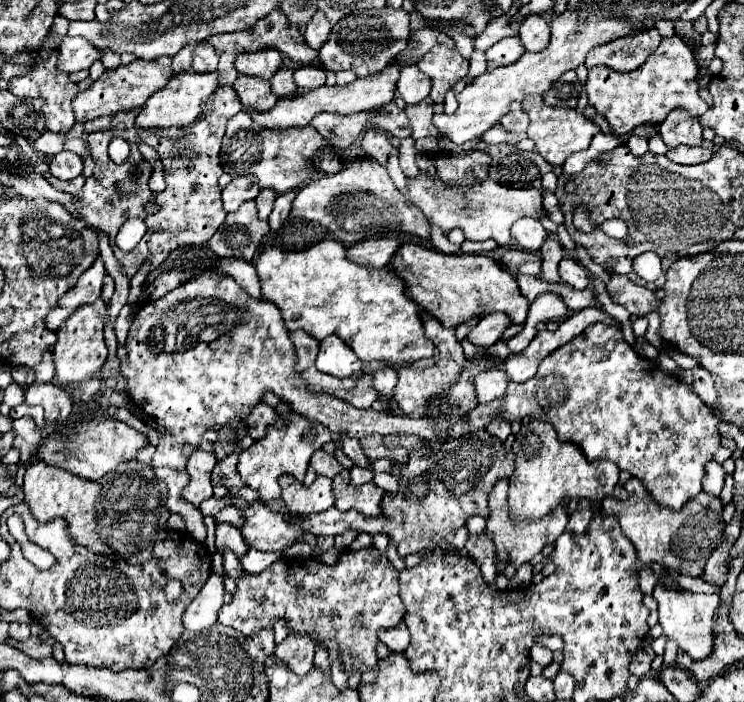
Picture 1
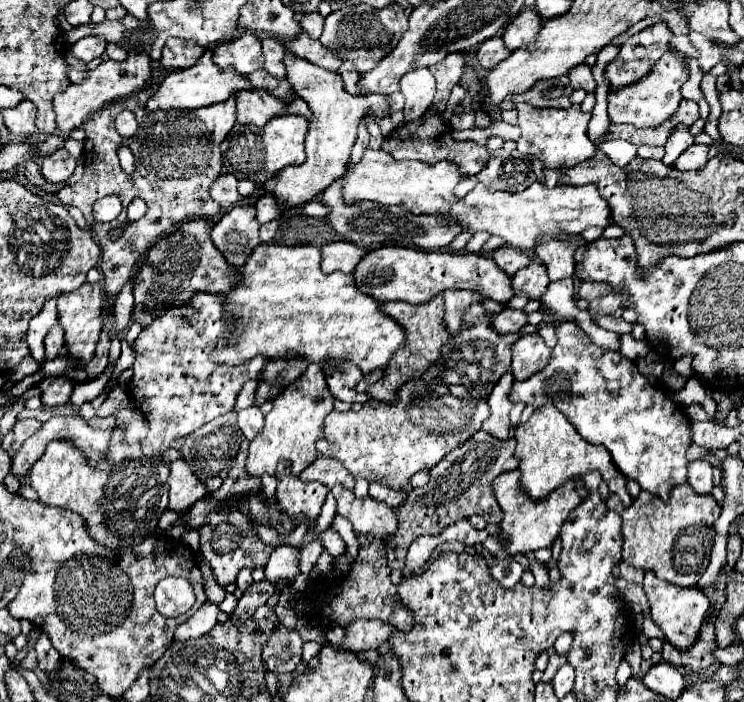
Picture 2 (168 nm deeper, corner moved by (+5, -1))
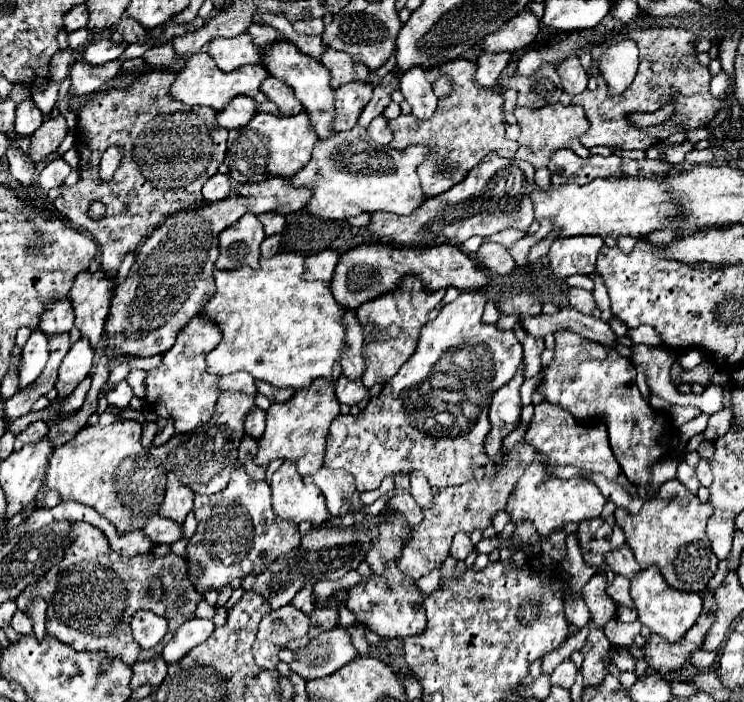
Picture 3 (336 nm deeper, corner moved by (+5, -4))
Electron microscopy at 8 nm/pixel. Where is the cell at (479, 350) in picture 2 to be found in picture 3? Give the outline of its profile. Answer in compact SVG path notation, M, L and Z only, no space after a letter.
M463 291L453 303L441 309L435 321L429 321L421 329L413 357L399 371L401 377L395 375L393 381L383 387L381 395L373 397L357 417L339 414L332 421L327 435L325 467L349 471L361 493L377 489L385 475L397 473L421 471L433 487L459 487L473 479L477 467L485 469L487 479L497 475L493 461L489 461L483 449L485 435L491 429L487 411L493 393L515 375L523 359L523 349L513 331L499 331L495 325L481 323L485 303L487 297L481 291Z

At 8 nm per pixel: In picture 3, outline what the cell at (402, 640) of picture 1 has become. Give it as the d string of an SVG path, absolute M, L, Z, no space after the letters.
M335 627L311 639L305 649L297 649L295 661L291 661L289 667L305 681L311 681L335 673L355 657L357 651L349 633L343 627Z

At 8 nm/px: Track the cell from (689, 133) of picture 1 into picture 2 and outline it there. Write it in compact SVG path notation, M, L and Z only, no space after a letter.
M683 124L675 126L673 132L669 134L667 142L665 142L665 156L663 156L663 162L665 162L667 166L671 166L671 164L675 162L675 158L677 158L683 150L687 150L691 144L693 144L693 136L691 136L689 128L683 126Z

